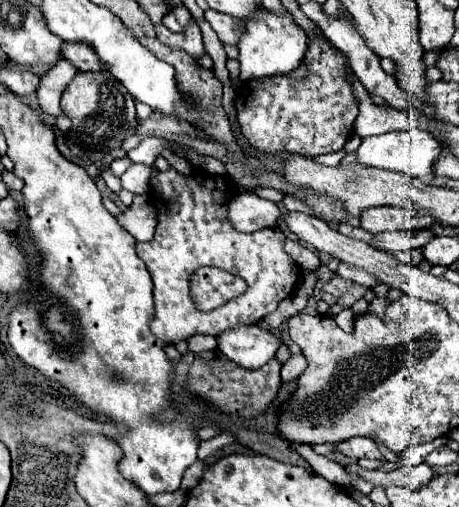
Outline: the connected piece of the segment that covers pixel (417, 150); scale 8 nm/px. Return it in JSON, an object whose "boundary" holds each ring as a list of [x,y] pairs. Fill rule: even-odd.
{"boundary":[[[409,129],[409,131],[405,131],[405,143],[399,143],[397,131],[365,137],[361,141],[359,149],[355,151],[355,157],[359,157],[359,163],[363,163],[367,167],[379,167],[379,169],[387,169],[387,171],[405,173],[415,179],[421,179],[421,177],[425,179],[433,173],[433,161],[437,159],[439,151],[441,151],[439,143],[429,133],[419,131],[419,129]]]}

